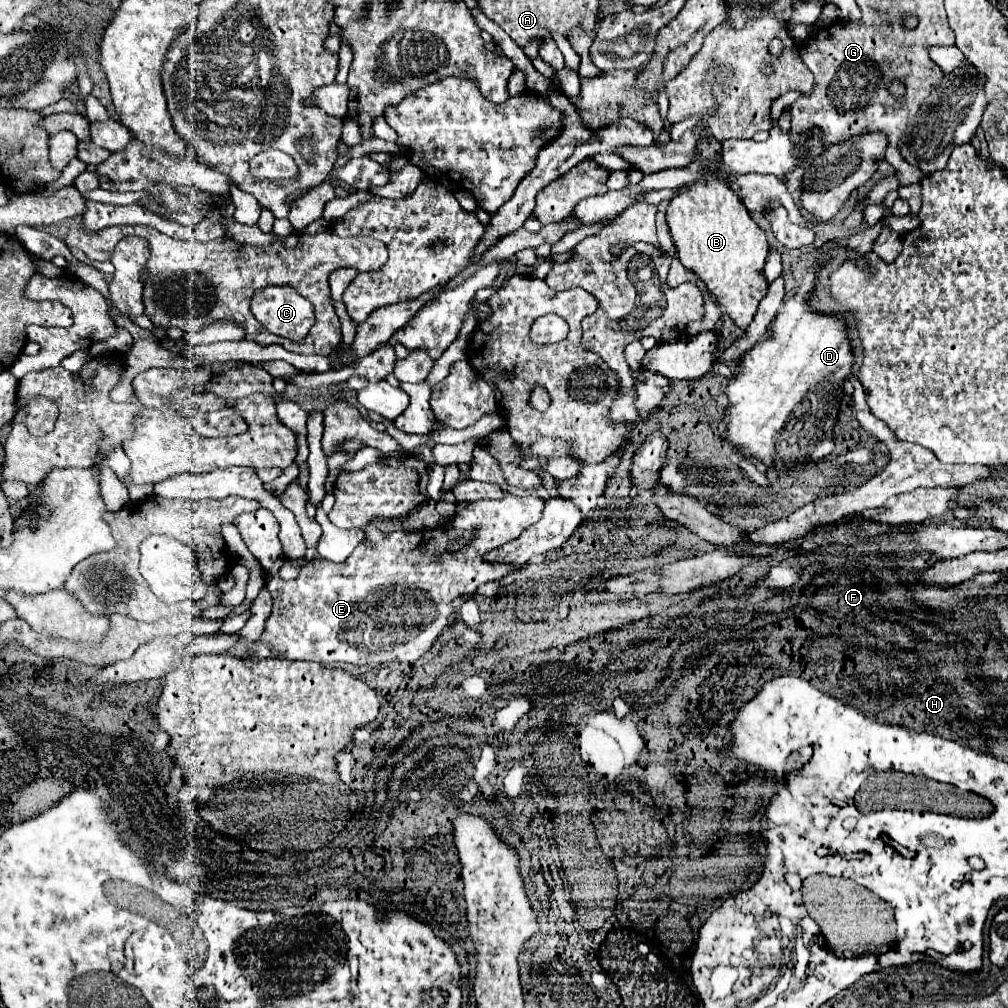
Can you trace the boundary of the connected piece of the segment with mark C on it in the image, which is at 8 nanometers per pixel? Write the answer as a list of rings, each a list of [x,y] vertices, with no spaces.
[[[264,287],[252,297],[252,315],[280,337],[300,341],[314,321],[310,301],[304,301],[292,287]]]

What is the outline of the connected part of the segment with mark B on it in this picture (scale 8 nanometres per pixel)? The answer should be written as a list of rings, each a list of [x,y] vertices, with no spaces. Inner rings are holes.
[[[706,171],[702,177],[676,189],[666,211],[668,227],[682,265],[692,269],[736,325],[746,329],[768,289],[762,275],[770,251],[766,233],[752,221],[740,195],[730,189],[726,175]]]

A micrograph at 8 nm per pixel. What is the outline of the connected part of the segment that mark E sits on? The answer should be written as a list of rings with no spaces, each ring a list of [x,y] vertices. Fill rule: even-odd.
[[[504,489],[502,493],[504,493],[502,499],[482,499],[482,501],[464,501],[464,503],[458,503],[460,509],[456,511],[456,515],[454,515],[452,519],[446,521],[446,525],[442,527],[442,533],[436,533],[436,529],[434,529],[434,531],[426,531],[426,533],[420,533],[420,531],[416,531],[416,533],[408,533],[408,531],[388,533],[388,531],[376,531],[376,527],[366,525],[366,527],[364,527],[364,541],[354,549],[354,553],[352,553],[344,563],[336,565],[336,563],[330,563],[330,561],[322,559],[320,565],[308,565],[308,567],[304,567],[304,569],[300,571],[300,575],[298,575],[294,581],[284,581],[284,579],[278,577],[278,569],[280,569],[280,565],[284,563],[284,553],[280,551],[280,539],[278,539],[280,525],[278,525],[276,517],[272,515],[272,511],[260,507],[256,513],[240,515],[240,517],[236,519],[236,527],[238,527],[240,535],[242,535],[242,539],[244,539],[246,547],[248,547],[248,551],[260,561],[260,565],[262,565],[262,569],[264,569],[264,573],[266,573],[266,579],[268,579],[266,587],[268,587],[268,591],[270,591],[270,595],[272,595],[272,601],[274,601],[272,615],[270,615],[270,619],[266,621],[266,631],[264,631],[262,639],[256,641],[256,647],[254,647],[256,653],[250,655],[250,657],[252,657],[252,659],[278,657],[278,659],[302,659],[302,661],[316,661],[316,663],[352,663],[352,665],[380,665],[380,663],[388,663],[388,661],[416,661],[418,657],[422,657],[422,655],[432,647],[432,643],[436,641],[436,637],[446,629],[448,617],[452,615],[452,609],[448,607],[448,603],[452,603],[452,601],[458,599],[458,597],[472,595],[478,585],[482,585],[482,583],[486,583],[486,581],[498,581],[498,579],[502,579],[504,575],[508,575],[510,571],[514,571],[514,565],[512,565],[512,563],[488,563],[488,561],[484,559],[484,555],[486,555],[488,551],[492,551],[492,549],[498,549],[500,545],[504,545],[504,543],[508,543],[508,541],[520,537],[520,533],[522,533],[524,529],[528,529],[530,525],[534,525],[534,523],[540,519],[540,515],[542,515],[544,499],[542,499],[542,497],[536,497],[536,495],[530,495],[530,497],[516,497],[516,495],[512,495],[510,491],[506,491],[506,489]],[[466,533],[474,533],[474,539],[468,541],[468,545],[462,545],[458,551],[448,553],[448,545],[450,545],[454,539],[458,539],[458,537],[462,537],[462,535],[466,535]]]

